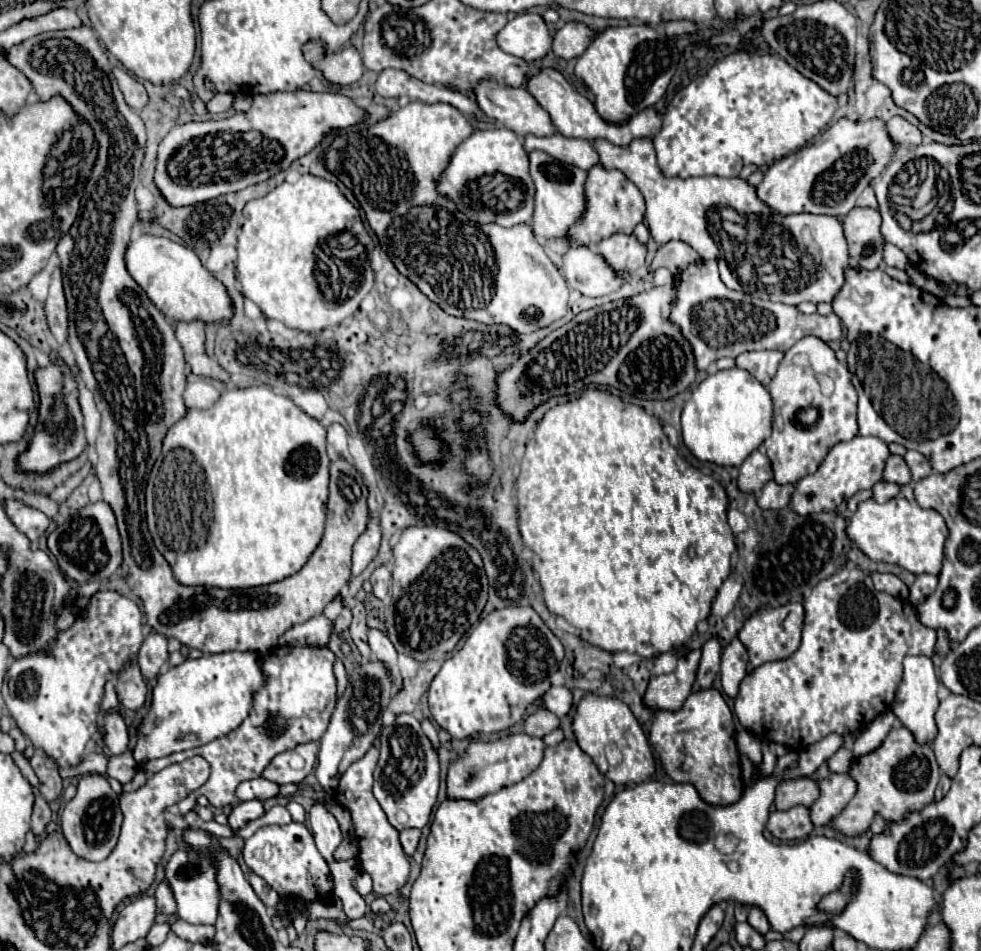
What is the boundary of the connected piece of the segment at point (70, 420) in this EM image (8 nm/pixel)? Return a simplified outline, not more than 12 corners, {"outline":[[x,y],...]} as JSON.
{"outline":[[63,361],[37,369],[39,421],[23,471],[47,473],[87,447]]}

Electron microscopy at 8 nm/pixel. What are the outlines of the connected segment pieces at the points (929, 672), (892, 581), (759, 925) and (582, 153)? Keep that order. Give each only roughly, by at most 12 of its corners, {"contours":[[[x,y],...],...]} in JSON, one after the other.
{"contours":[[[905,657],[891,709],[917,741],[937,735],[931,657]],[[871,573],[873,585],[897,599],[907,599],[907,585],[891,573]],[[751,907],[749,925],[761,935],[771,929],[765,913]],[[529,135],[527,151],[541,149],[589,171],[599,153],[585,139]]]}

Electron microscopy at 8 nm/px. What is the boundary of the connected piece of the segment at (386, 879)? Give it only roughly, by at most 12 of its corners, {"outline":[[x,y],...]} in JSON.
{"outline":[[377,747],[343,773],[359,865],[383,897],[407,883],[399,831],[373,797]]}

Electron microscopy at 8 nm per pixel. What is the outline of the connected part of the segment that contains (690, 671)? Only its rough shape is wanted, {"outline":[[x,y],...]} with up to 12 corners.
{"outline":[[699,649],[653,677],[645,705],[677,711],[695,687]]}

